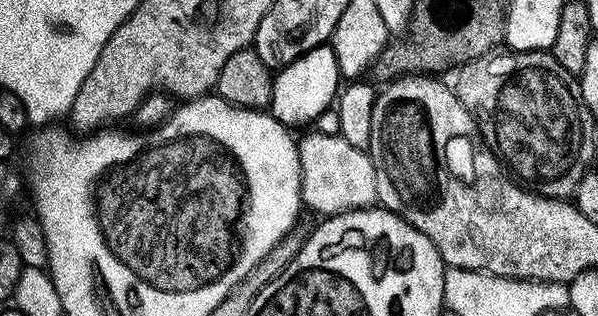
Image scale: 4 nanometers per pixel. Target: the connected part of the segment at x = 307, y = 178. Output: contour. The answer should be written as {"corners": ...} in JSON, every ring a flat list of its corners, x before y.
{"corners":[[309,133,297,141,301,168,301,204,314,209,322,218,356,209,371,209,378,204,375,167,368,152,333,133]]}

